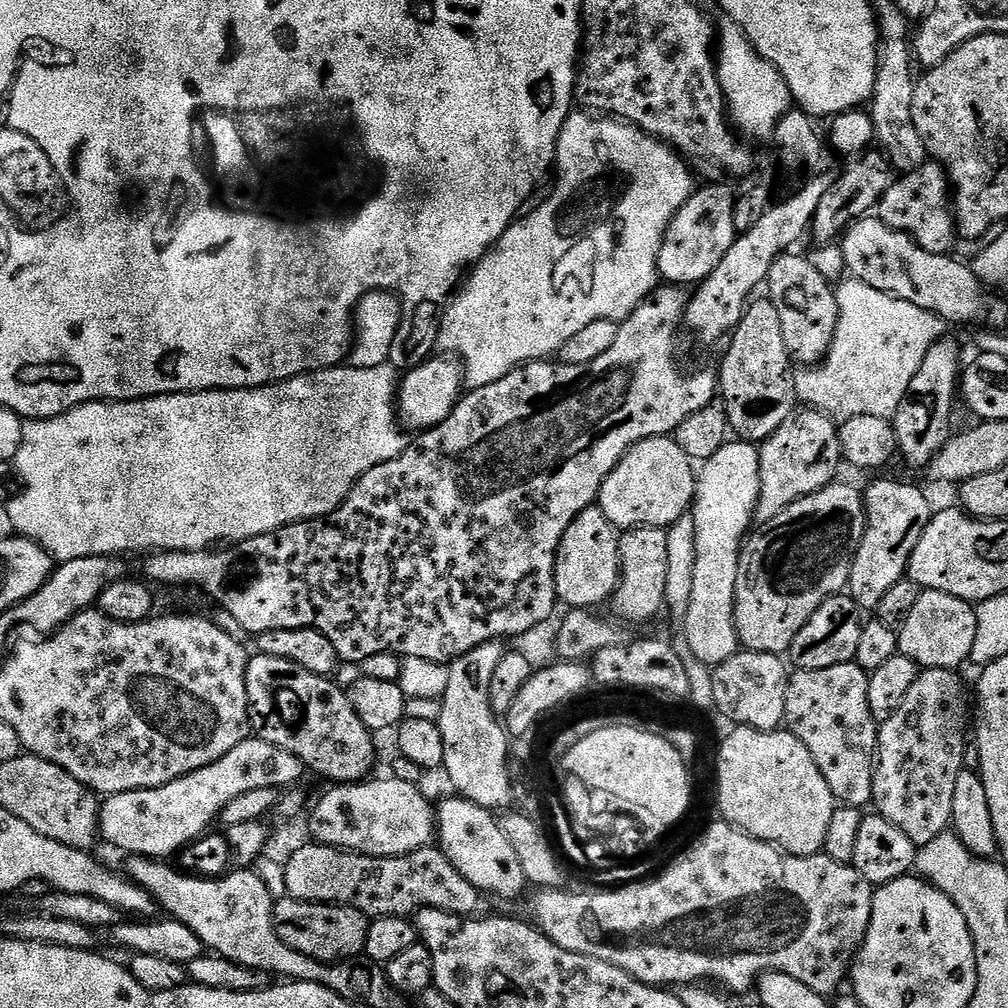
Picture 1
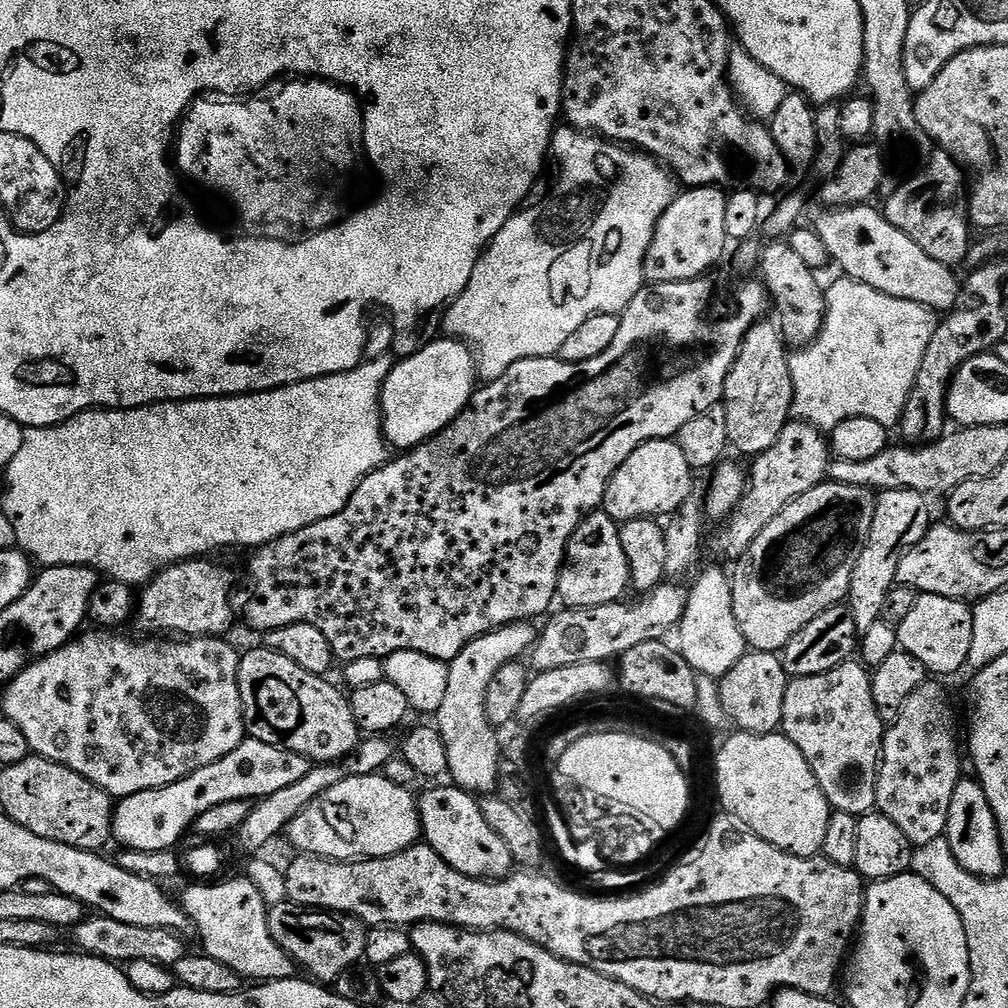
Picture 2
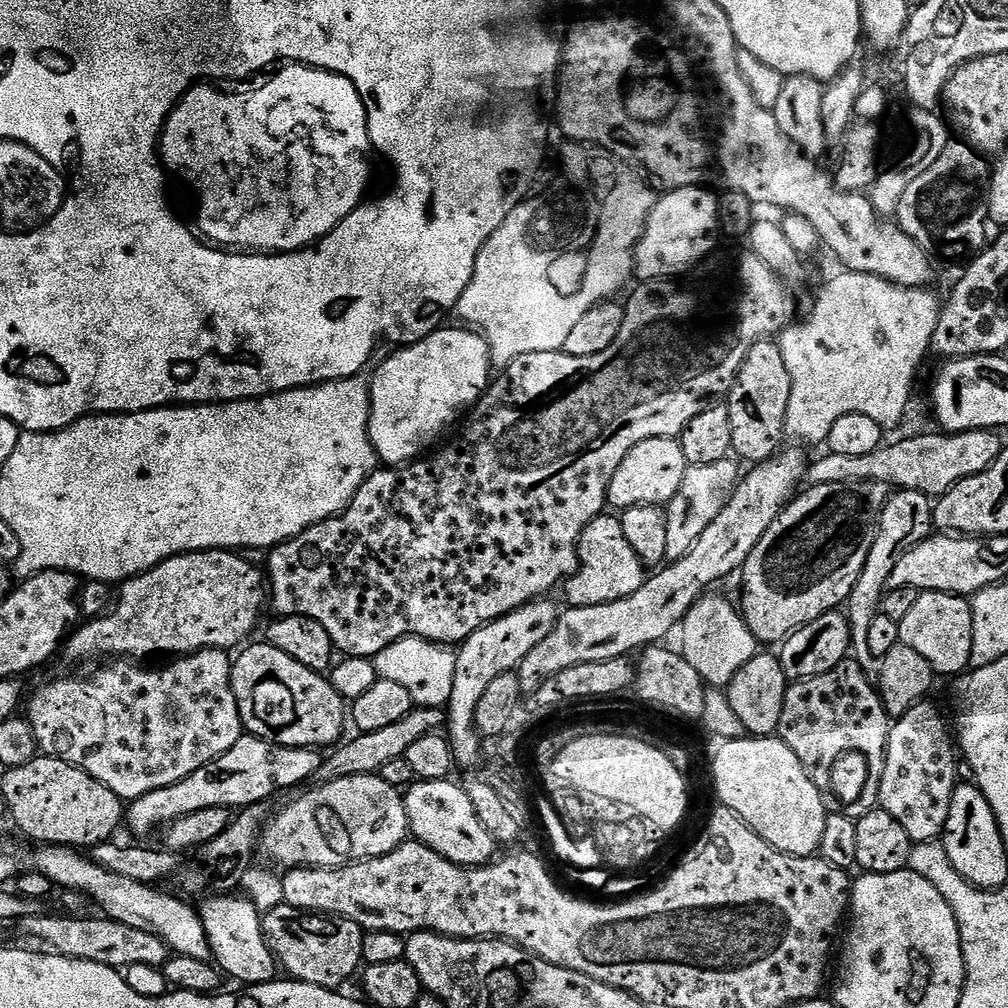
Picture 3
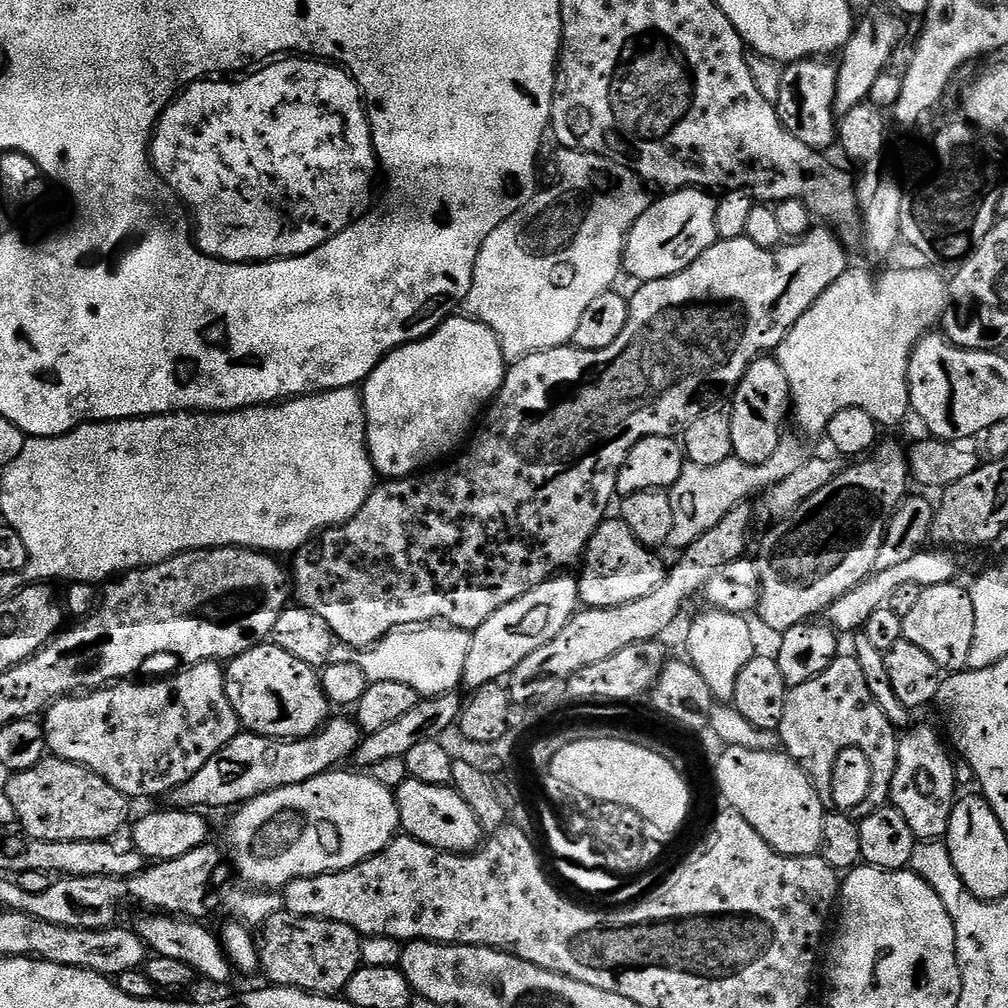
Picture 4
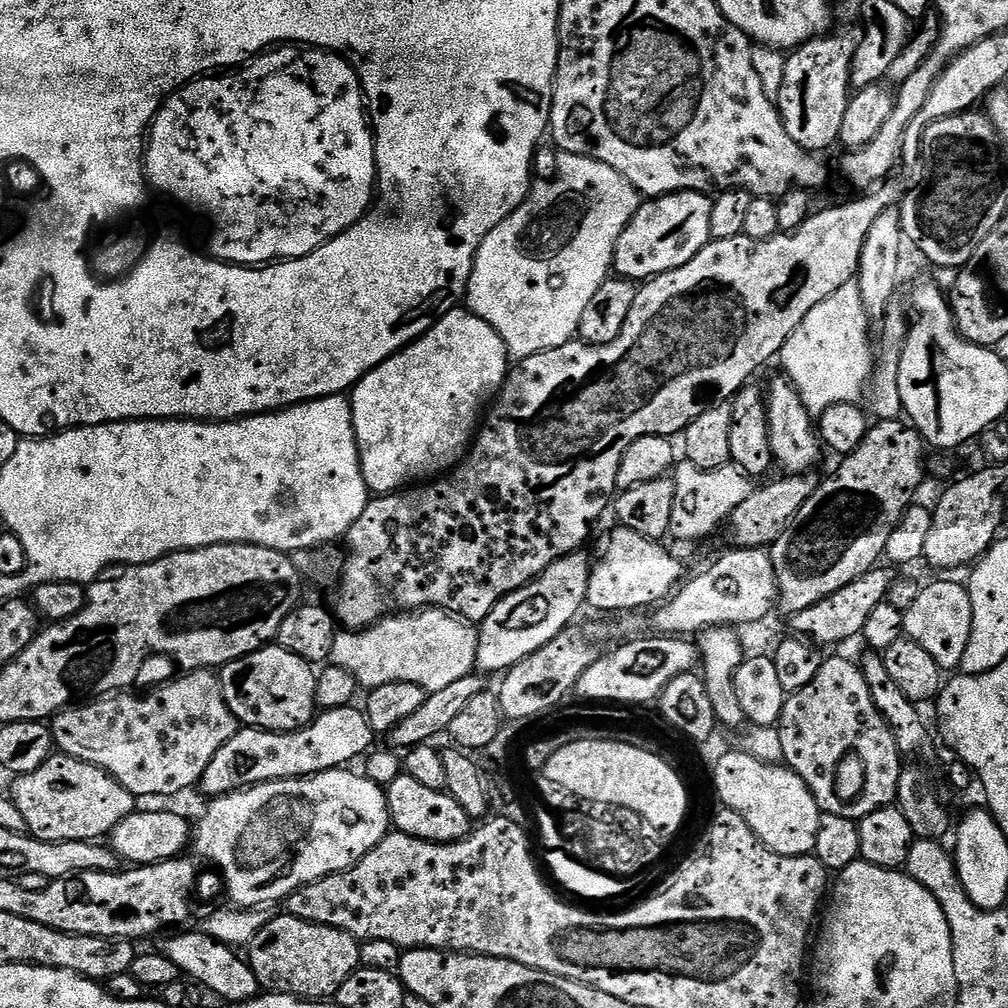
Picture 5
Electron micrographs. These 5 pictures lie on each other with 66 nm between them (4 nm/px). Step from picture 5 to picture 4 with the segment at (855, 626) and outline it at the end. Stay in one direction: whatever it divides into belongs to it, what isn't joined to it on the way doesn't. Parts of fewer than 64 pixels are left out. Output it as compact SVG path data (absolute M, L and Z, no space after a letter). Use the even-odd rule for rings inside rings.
M931 548L921 550L912 558L902 562L899 566L879 569L867 577L862 583L855 587L854 590L848 591L840 599L835 602L824 613L827 623L841 633L859 631L863 629L870 615L874 614L874 610L878 610L887 605L890 594L894 594L899 586L904 585L922 585L928 587L930 585L944 585L951 583L957 576L956 574L956 558L946 548Z

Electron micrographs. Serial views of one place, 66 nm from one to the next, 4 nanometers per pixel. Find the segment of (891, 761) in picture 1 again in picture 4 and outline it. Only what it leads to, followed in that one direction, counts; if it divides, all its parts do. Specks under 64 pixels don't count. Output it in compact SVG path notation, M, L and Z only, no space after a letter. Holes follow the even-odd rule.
M920 724L917 728L909 727L908 733L901 735L899 737L897 746L896 746L896 769L894 770L894 778L892 779L892 790L890 793L890 804L891 807L896 808L902 814L902 818L906 818L906 822L910 822L910 830L914 830L917 841L923 842L926 840L940 840L941 838L947 837L948 827L950 826L950 818L952 817L952 807L956 804L958 799L958 783L956 778L956 764L954 763L953 753L950 751L949 745L946 743L944 745L944 740L931 728L928 724Z

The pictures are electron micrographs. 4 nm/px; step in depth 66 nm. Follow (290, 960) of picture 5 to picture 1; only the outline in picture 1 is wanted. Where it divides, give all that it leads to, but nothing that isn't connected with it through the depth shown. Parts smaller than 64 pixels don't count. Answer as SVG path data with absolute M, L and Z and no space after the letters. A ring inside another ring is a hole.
M293 896L277 899L272 906L272 921L278 938L302 954L310 954L320 964L336 964L340 960L354 960L363 953L369 917L345 904L315 904L295 900Z

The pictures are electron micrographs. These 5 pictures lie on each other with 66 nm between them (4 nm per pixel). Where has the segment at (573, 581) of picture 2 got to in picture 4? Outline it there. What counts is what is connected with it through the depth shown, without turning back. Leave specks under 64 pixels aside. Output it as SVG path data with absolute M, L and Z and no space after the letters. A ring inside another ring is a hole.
M605 518L590 538L582 557L584 573L578 576L581 605L585 608L613 608L646 598L646 594L657 588L666 575L666 564L656 555L653 549L645 548L638 538L634 538L630 526L626 526L624 520Z

